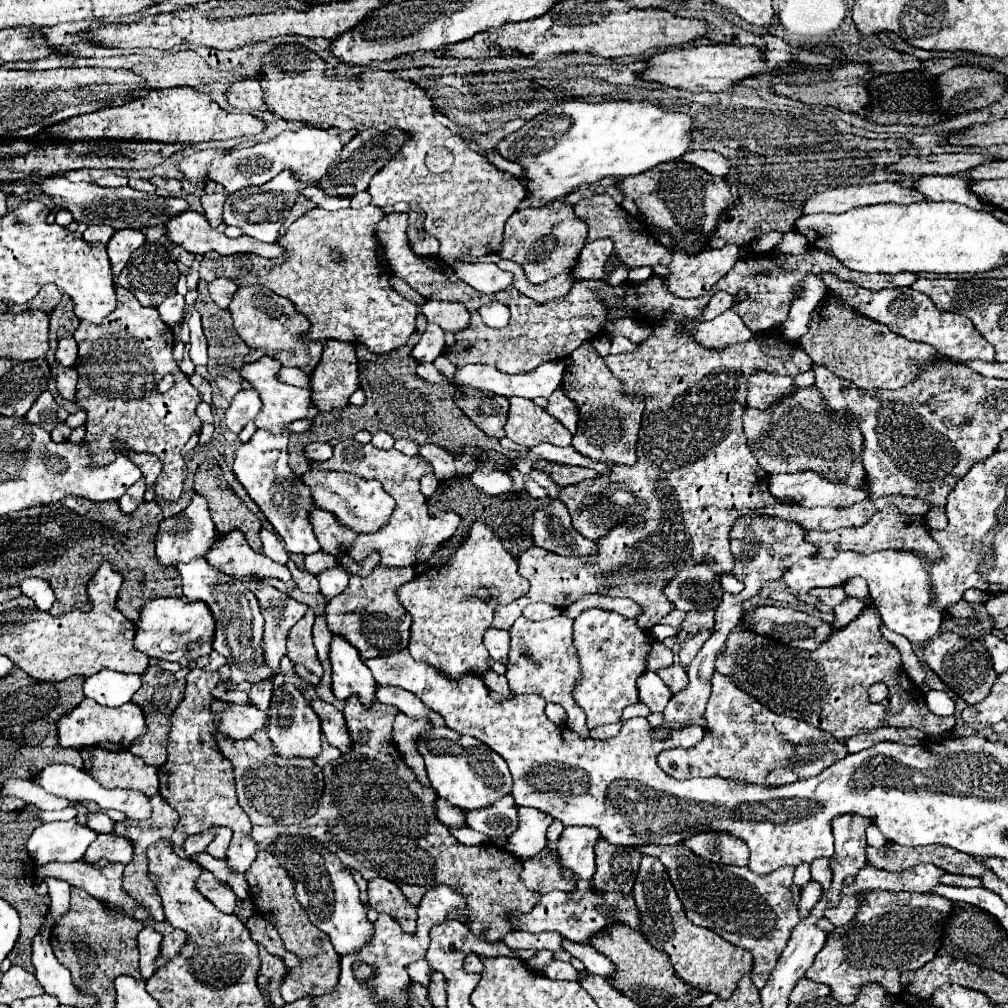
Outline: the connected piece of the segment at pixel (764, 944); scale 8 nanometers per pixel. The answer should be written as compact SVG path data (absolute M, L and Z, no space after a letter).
M645 845L635 849L643 855L653 855L663 863L685 907L687 919L753 953L755 965L751 981L757 989L761 989L777 965L781 951L787 947L791 931L800 922L797 903L801 889L793 883L793 867L781 867L765 877L749 871L747 867L701 863L697 855L683 845Z

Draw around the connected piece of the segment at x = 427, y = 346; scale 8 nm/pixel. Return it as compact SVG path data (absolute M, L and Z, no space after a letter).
M427 325L419 343L411 349L411 357L419 363L433 363L445 351L445 333L437 325Z

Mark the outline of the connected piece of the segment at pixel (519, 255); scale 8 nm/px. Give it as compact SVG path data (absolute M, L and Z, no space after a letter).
M557 201L541 209L519 207L505 223L505 235L497 255L501 259L511 259L519 263L525 271L525 277L531 283L539 285L559 273L571 273L573 265L577 263L579 251L585 245L585 235L587 235L585 223L579 223L573 207L565 205L563 201Z

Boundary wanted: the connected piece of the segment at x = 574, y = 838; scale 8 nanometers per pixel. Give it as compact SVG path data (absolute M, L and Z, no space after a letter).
M565 827L557 841L557 851L565 867L573 867L581 881L591 881L595 871L595 845L601 833L595 827Z

